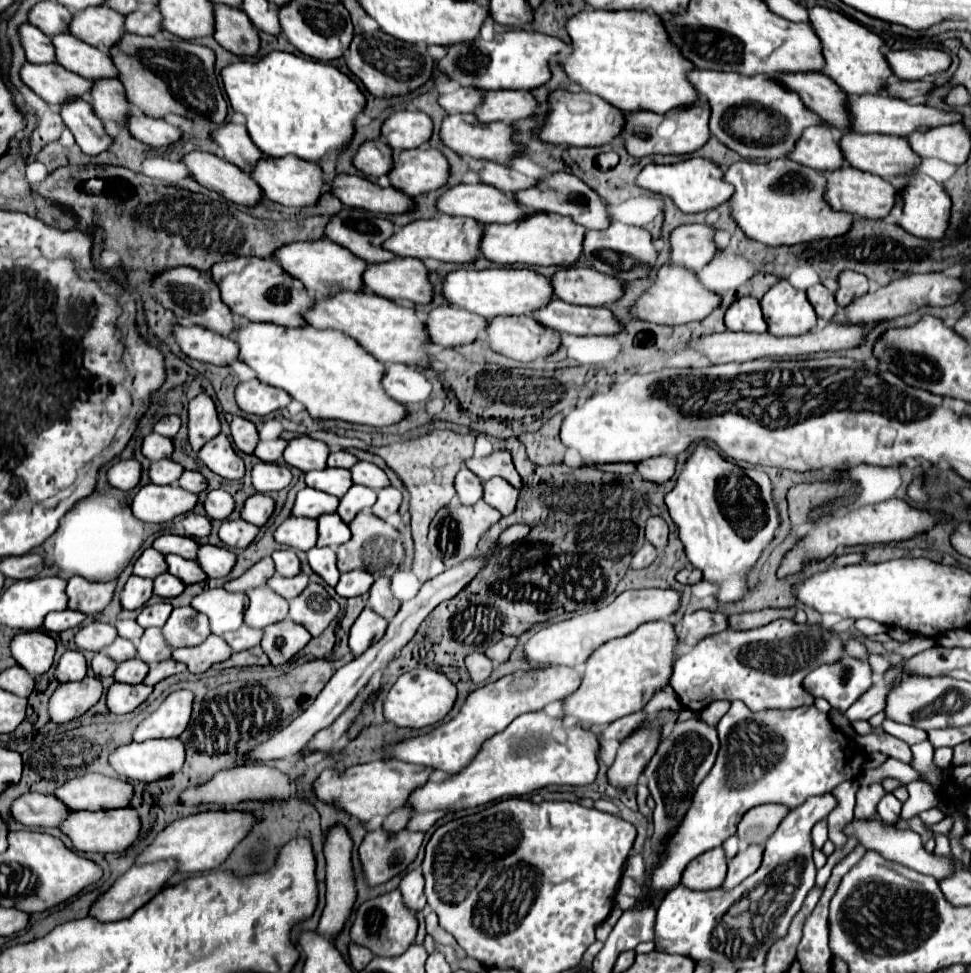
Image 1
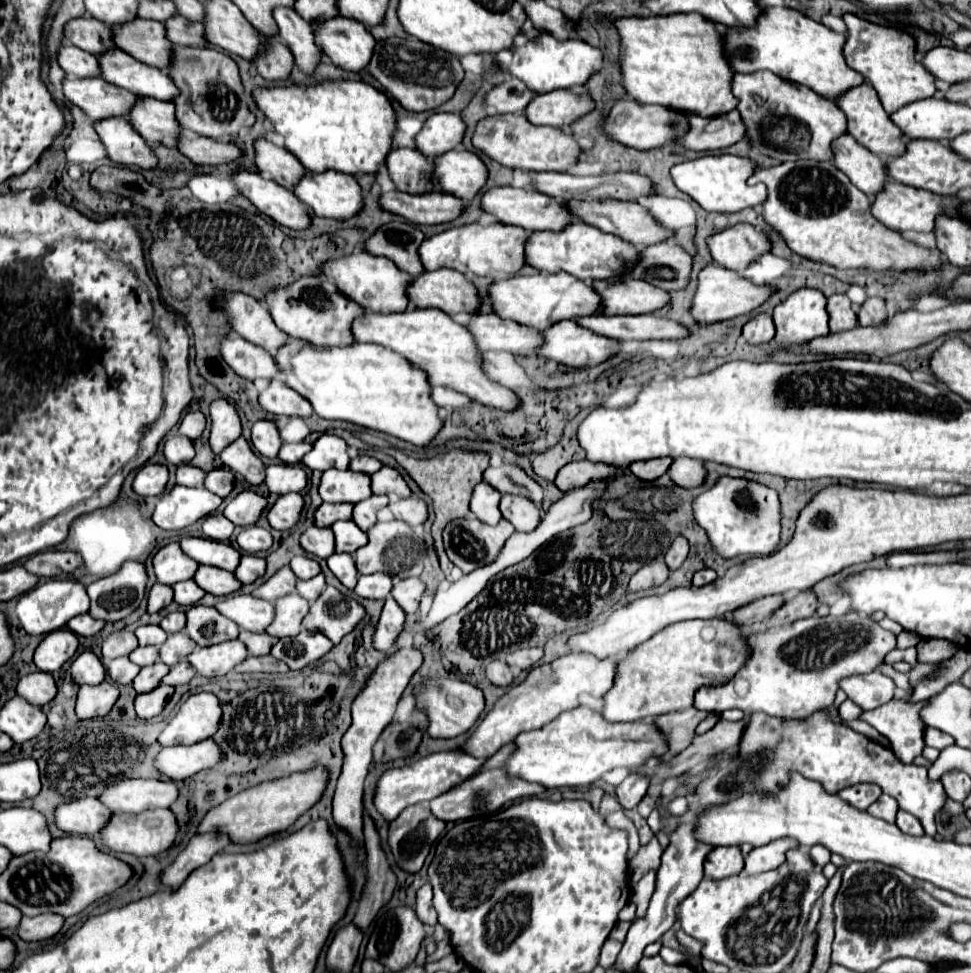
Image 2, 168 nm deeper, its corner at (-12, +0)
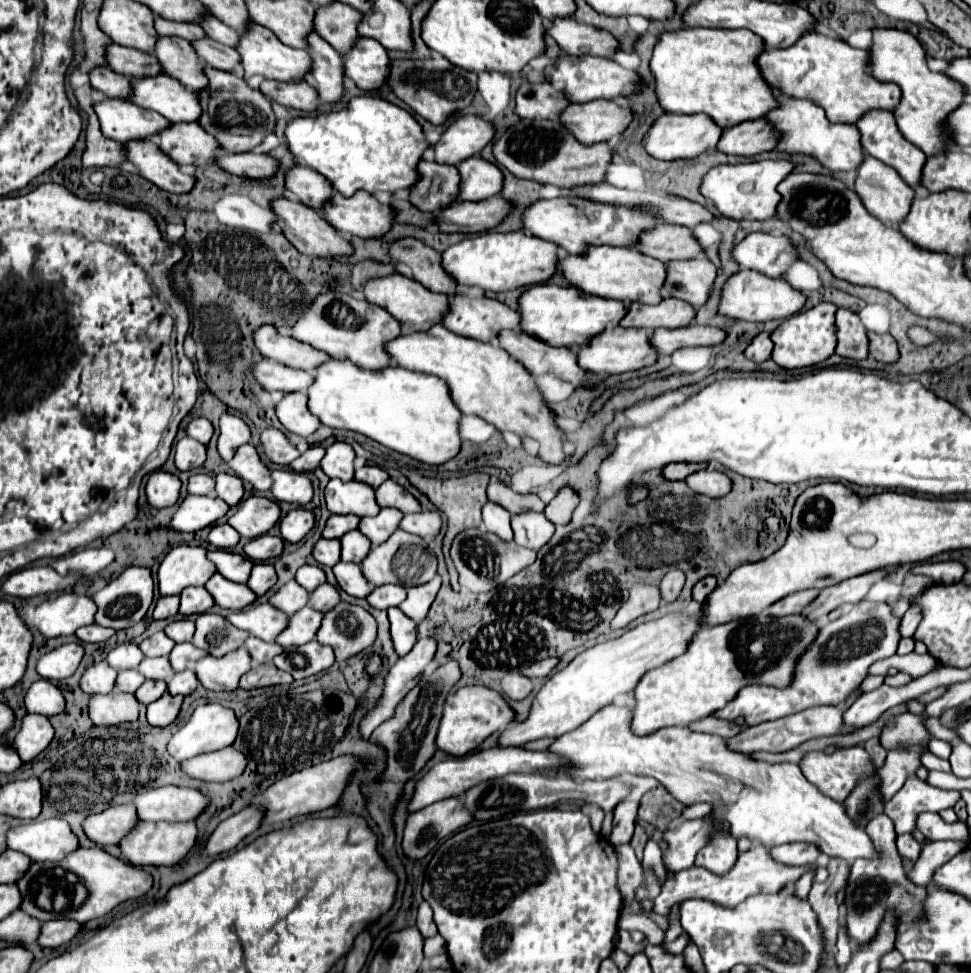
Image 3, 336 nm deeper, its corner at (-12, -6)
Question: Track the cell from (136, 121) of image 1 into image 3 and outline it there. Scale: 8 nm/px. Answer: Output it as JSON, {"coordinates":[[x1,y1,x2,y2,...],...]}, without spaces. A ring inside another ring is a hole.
{"coordinates":[[219,152,217,164,227,170,229,174,245,176,245,178,271,178,279,170,279,160,271,158,267,154,257,154,257,152,243,152,243,154,225,154]]}

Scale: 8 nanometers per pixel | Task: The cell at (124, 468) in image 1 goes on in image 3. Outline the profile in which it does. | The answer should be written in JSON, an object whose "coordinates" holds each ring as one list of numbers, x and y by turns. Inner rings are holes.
{"coordinates":[[163,470,153,472,145,488,147,500,155,508,173,506,179,500,179,492,181,492,181,480,175,474,169,474]]}

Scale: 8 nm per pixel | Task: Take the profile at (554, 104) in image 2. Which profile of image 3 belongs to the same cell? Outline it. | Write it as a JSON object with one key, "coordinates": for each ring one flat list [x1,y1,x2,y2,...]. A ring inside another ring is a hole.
{"coordinates":[[593,100,585,104,571,104,559,120,579,142,597,144,621,136,633,118,635,112,631,106,623,106,617,100]]}

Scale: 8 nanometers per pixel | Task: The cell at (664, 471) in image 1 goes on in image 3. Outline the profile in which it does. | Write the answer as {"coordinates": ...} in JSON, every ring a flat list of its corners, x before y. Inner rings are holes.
{"coordinates":[[711,468,691,474,685,482,689,484,689,488,693,492,705,494,711,498,721,498,721,496,727,496,731,492,731,478,723,472,711,470]]}

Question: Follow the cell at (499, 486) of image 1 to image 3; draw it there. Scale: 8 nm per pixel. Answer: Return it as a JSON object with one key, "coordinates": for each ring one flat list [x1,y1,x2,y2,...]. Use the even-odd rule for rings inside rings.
{"coordinates":[[525,512,521,516,511,518,513,532,515,532,515,542,519,546,539,550,547,540,551,540,555,526,545,518,545,514,537,512]]}

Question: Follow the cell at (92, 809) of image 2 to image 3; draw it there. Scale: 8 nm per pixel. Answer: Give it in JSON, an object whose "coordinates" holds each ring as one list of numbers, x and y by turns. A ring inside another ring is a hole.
{"coordinates":[[133,804,109,806,99,814,91,814,83,822,85,834,99,846,119,844,119,840,131,832,137,824,137,812]]}

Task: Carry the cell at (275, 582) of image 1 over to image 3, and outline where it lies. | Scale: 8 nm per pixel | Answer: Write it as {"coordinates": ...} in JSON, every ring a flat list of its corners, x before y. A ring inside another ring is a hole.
{"coordinates":[[321,584,317,586,311,594,309,594,309,604,319,610,319,612,329,612,331,608,335,608,335,604,339,604,341,598,339,598,339,592,335,586,331,584]]}

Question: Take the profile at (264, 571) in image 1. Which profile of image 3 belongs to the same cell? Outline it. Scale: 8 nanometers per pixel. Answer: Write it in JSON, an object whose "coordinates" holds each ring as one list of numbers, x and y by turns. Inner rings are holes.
{"coordinates":[[289,580,285,586,281,586,273,596,271,596,271,604,279,610,283,610,285,614,295,614,299,608,303,608,309,600,309,592,305,588,301,588,295,580]]}

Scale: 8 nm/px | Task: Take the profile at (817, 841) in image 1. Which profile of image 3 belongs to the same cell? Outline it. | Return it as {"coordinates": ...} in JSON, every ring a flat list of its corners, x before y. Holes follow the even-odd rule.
{"coordinates":[[807,872,805,876,801,876,797,880,797,884,795,884,795,896,799,896,801,900,807,900,811,884,813,884,813,872]]}

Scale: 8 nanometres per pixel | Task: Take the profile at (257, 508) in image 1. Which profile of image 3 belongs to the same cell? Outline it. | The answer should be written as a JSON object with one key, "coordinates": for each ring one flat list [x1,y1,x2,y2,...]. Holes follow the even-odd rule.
{"coordinates":[[295,508,285,518,281,518,279,522,281,536,287,542,299,542,313,528,313,524,315,524,313,512,309,512,307,508]]}

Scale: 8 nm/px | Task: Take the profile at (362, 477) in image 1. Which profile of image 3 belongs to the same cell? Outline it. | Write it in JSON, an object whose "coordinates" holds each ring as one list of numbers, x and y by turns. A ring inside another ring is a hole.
{"coordinates":[[385,480,377,490,375,490,377,502,381,504,381,508,397,508,403,514,415,514,421,512,421,504,419,500,407,492,403,486,395,484,393,480]]}

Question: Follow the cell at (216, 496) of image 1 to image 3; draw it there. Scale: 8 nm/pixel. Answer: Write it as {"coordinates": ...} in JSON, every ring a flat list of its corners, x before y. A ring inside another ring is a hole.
{"coordinates":[[251,496,243,500,229,524,243,536,243,538,257,538,259,534,267,534,281,518,281,508,277,502,265,496]]}

